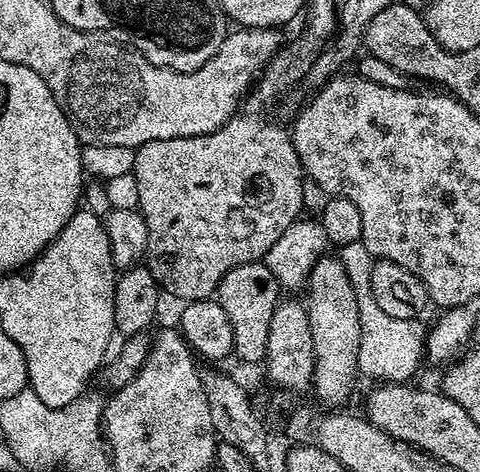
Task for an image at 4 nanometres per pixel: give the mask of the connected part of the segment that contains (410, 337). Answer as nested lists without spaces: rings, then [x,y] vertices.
[[[357,243],[354,245],[343,246],[343,248],[341,248],[339,250],[338,256],[339,256],[340,260],[343,261],[344,266],[346,267],[346,275],[350,275],[350,283],[354,287],[354,295],[356,295],[358,297],[358,315],[360,316],[360,322],[362,323],[362,331],[366,335],[370,335],[370,341],[371,341],[371,337],[372,337],[372,349],[368,349],[368,347],[361,348],[359,372],[361,374],[373,373],[374,376],[380,377],[380,378],[376,378],[376,379],[387,379],[389,382],[392,382],[392,383],[411,382],[413,380],[411,377],[415,375],[416,368],[418,368],[420,365],[420,357],[421,357],[421,361],[422,361],[422,350],[425,348],[425,345],[426,345],[425,338],[422,336],[422,329],[421,329],[421,333],[420,333],[421,322],[419,320],[411,321],[410,319],[394,319],[390,315],[386,315],[386,311],[382,311],[382,307],[378,307],[378,303],[374,303],[374,295],[370,291],[370,279],[368,278],[368,270],[370,268],[370,254],[369,254],[367,247],[365,247],[364,244]]]

